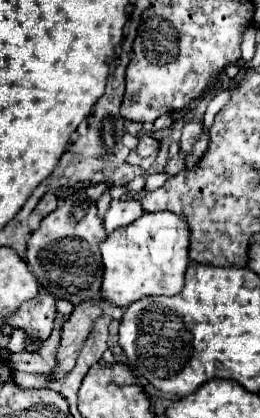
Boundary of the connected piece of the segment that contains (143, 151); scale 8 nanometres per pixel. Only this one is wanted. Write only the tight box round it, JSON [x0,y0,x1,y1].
[136,135,160,157]

